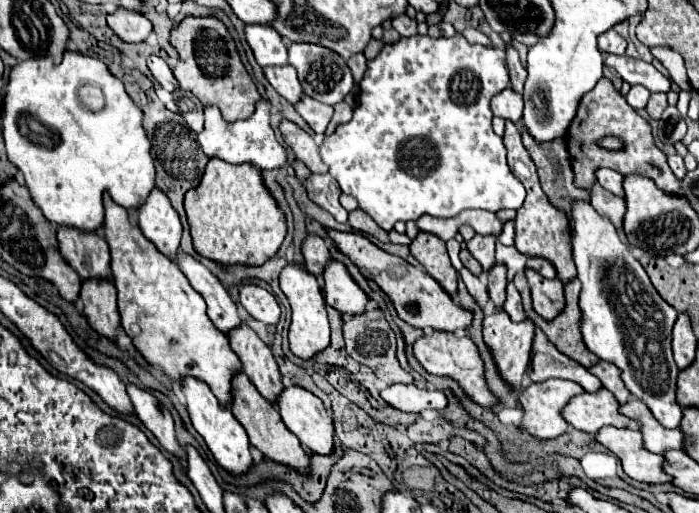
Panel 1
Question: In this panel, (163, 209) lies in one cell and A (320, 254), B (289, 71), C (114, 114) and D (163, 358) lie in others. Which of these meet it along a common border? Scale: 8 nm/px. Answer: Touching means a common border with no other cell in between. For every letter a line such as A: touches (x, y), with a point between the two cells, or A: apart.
A: apart
B: apart
C: touches (146, 198)
D: touches (154, 245)

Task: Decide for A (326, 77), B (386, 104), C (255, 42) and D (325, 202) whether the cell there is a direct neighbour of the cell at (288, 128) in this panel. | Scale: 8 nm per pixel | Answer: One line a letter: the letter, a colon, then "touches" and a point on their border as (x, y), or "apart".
A: apart
B: touches (322, 159)
C: apart
D: touches (319, 173)

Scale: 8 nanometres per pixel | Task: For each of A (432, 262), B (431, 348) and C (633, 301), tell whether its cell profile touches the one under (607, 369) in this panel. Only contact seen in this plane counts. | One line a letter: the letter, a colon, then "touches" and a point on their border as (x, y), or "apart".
A: apart
B: apart
C: touches (620, 373)

